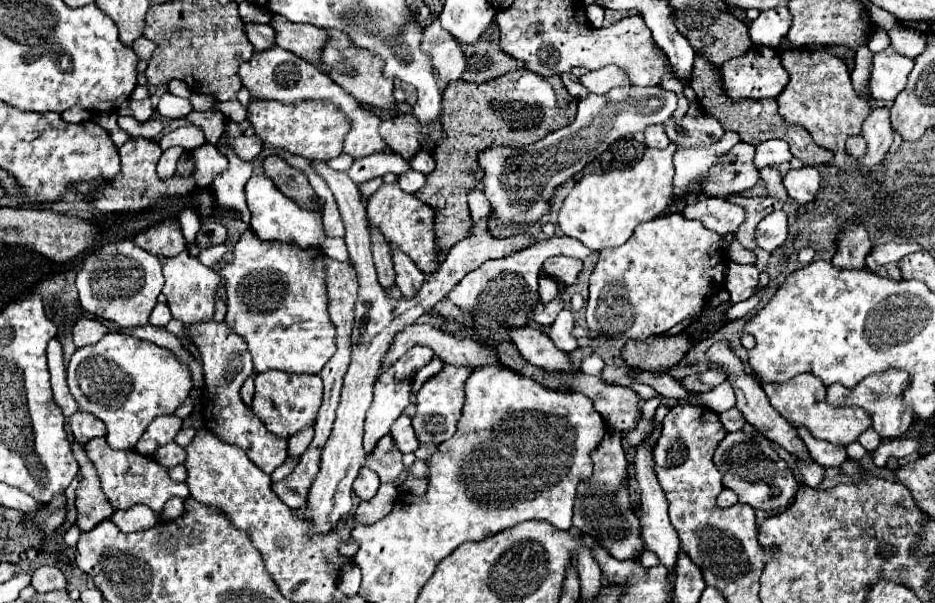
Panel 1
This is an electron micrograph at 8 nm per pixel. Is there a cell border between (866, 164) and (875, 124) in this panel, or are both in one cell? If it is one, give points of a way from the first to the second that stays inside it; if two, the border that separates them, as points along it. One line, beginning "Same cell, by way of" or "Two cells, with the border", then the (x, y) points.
Same cell, by way of (867, 163)

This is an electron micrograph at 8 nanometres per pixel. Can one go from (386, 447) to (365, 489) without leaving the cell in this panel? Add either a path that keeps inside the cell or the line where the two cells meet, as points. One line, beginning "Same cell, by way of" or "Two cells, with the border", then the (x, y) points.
Two cells, with the border (364, 467), (370, 468), (371, 470), (373, 470), (373, 472), (376, 472), (377, 476), (379, 477), (379, 480), (381, 481), (381, 484)

